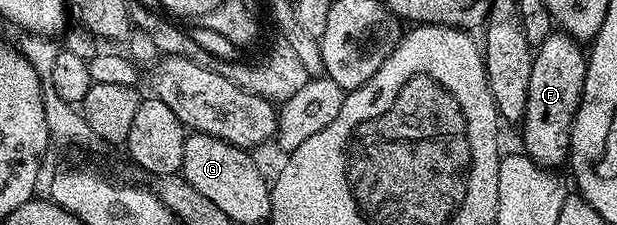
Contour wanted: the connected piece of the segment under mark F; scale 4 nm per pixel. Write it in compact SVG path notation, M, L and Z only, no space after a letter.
M551 32L533 51L534 63L532 64L532 76L528 80L526 117L522 119L520 129L522 129L522 138L526 141L525 153L530 155L537 163L541 163L548 168L556 168L558 167L556 165L560 162L565 163L570 153L570 129L582 99L586 63L588 61L587 51L581 50L578 46L581 46L579 39L570 37L568 33Z

